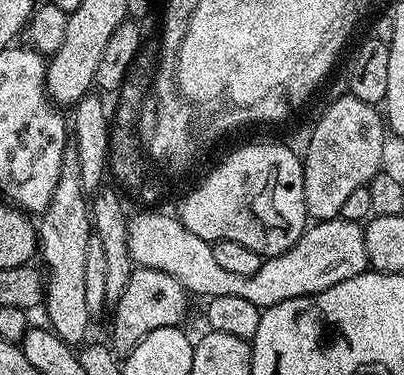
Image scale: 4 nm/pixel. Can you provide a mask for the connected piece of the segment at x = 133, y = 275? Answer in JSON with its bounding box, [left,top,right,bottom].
[110,267,189,356]

